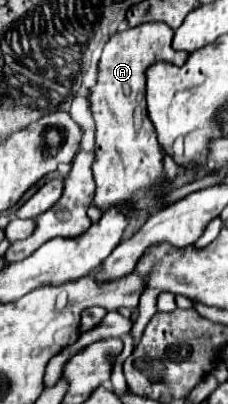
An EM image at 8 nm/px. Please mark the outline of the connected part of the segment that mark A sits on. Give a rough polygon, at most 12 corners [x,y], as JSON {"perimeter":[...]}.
{"perimeter":[[174,30],[116,32],[90,88],[96,122],[94,204],[164,196],[146,70],[188,60]]}

